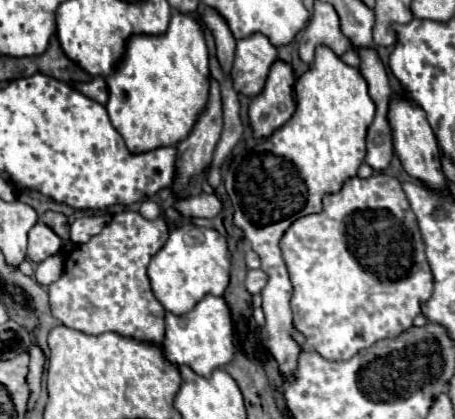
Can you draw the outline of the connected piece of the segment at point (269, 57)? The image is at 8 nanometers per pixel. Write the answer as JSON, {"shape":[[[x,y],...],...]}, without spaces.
{"shape":[[[261,33],[237,41],[235,63],[231,71],[237,93],[255,97],[263,91],[271,65],[277,61],[277,49]]]}

